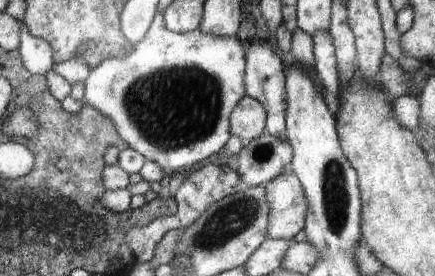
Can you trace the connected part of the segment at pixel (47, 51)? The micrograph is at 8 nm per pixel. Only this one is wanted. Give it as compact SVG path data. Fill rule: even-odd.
M21 22L20 33L17 49L21 53L22 62L29 74L45 75L51 71L55 60L53 60L53 50L49 42L39 37L32 37L23 22Z

